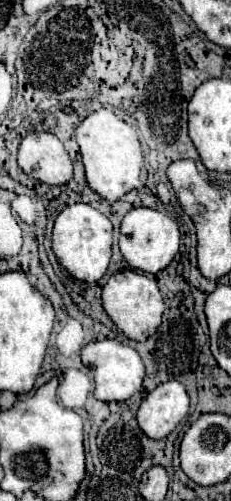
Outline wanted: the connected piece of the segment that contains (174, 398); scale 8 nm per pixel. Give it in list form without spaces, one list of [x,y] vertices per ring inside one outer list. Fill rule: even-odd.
[[[167,381],[155,387],[141,403],[137,421],[149,439],[167,437],[187,415],[189,395],[179,381]]]

